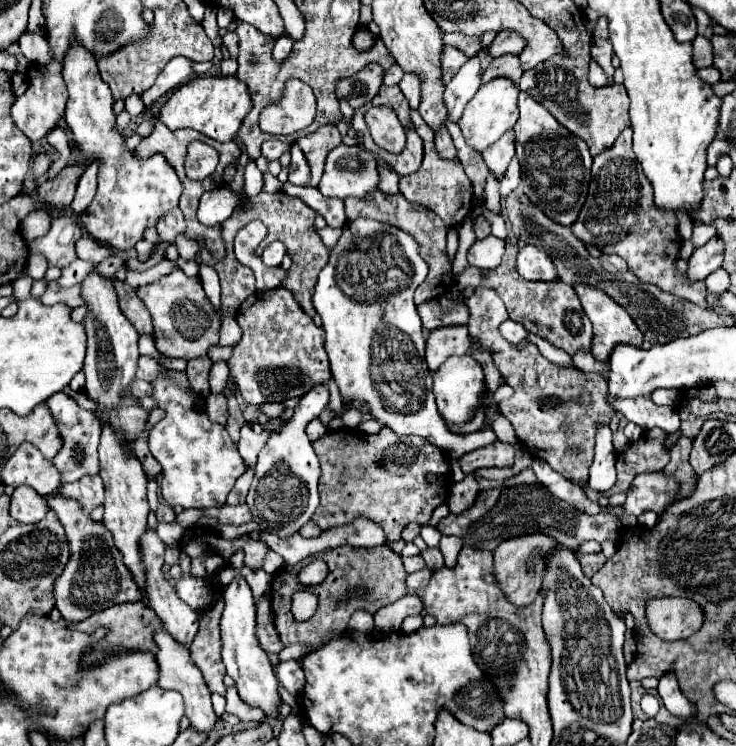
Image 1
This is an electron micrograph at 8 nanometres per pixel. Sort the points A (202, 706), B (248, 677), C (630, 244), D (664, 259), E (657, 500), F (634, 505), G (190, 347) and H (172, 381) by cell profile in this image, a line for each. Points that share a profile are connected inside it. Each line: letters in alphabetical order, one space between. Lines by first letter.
A
B
C D
E F
G
H

